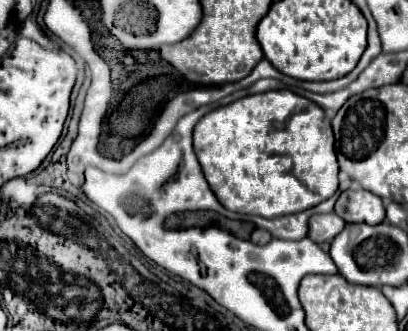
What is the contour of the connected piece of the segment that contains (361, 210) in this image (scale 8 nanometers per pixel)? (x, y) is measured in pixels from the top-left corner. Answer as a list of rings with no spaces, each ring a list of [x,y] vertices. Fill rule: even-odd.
[[[363,188],[341,192],[335,202],[335,214],[339,214],[345,222],[381,224],[385,220],[385,208],[381,198]]]

